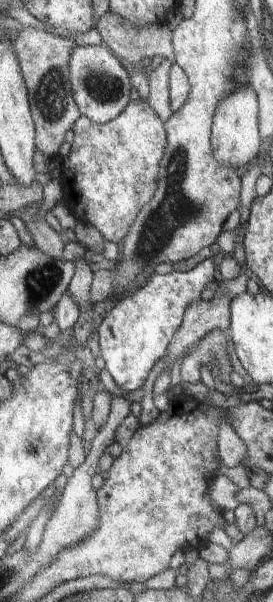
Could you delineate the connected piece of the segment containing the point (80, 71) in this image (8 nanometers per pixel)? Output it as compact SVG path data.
M77 45L68 60L70 84L80 114L95 123L107 123L116 118L130 102L130 77L119 60L104 45Z

